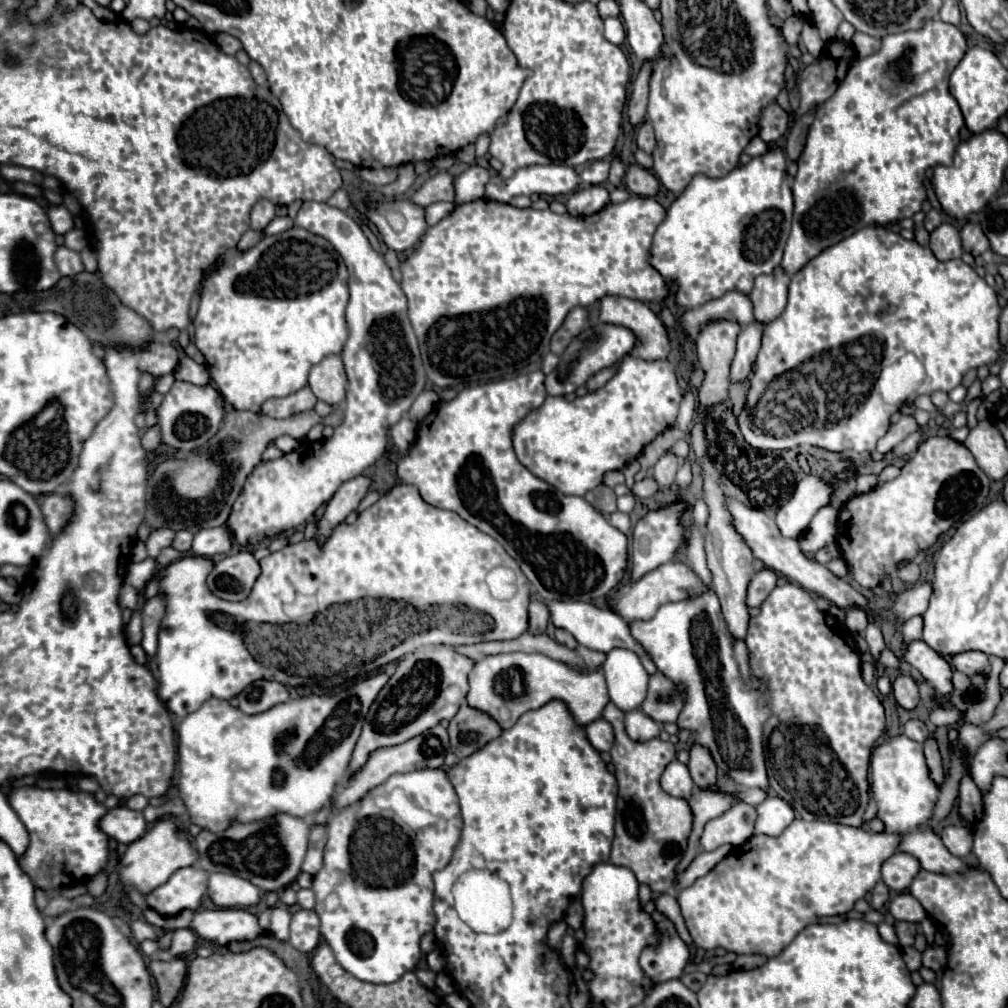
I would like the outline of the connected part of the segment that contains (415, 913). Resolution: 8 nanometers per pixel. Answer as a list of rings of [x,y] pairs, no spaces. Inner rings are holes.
[[[416,770],[408,774],[394,774],[388,782],[368,792],[360,802],[340,810],[328,822],[328,844],[324,850],[324,868],[316,878],[316,914],[320,916],[320,932],[324,926],[324,940],[332,948],[338,964],[356,976],[358,980],[372,984],[396,982],[404,972],[414,970],[420,960],[420,938],[434,928],[434,884],[432,872],[444,868],[462,834],[462,816],[458,806],[458,796],[446,778],[444,770]],[[394,788],[402,788],[412,802],[418,802],[428,812],[436,812],[438,822],[432,828],[412,832],[408,826],[390,810],[376,806],[376,796],[386,796]]]

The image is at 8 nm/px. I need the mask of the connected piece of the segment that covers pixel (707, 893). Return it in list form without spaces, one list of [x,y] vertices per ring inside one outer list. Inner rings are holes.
[[[796,818],[780,836],[756,834],[734,848],[714,870],[678,892],[678,904],[694,944],[702,950],[724,948],[736,954],[778,956],[808,924],[818,918],[846,914],[880,880],[880,868],[898,850],[898,834],[872,832],[836,822],[806,822]]]

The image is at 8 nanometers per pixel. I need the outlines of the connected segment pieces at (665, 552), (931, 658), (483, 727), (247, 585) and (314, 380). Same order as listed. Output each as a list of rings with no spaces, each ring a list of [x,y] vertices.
[[[674,500],[668,506],[650,510],[644,518],[638,520],[632,534],[632,572],[630,582],[638,582],[642,574],[648,574],[650,570],[656,570],[658,566],[672,562],[678,550],[684,544],[684,526],[682,526],[682,514],[686,512],[688,504],[684,500]]]
[[[922,640],[912,642],[906,648],[902,660],[906,660],[912,668],[916,668],[942,696],[948,696],[952,692],[954,668],[944,656],[934,652],[926,642]]]
[[[462,704],[450,720],[450,750],[458,758],[466,758],[502,734],[502,728],[486,712]]]
[[[240,550],[218,560],[206,578],[206,586],[222,600],[244,600],[260,574],[260,566],[252,552]]]
[[[326,356],[320,364],[310,370],[308,386],[314,396],[330,406],[344,400],[346,394],[346,372],[340,356]]]

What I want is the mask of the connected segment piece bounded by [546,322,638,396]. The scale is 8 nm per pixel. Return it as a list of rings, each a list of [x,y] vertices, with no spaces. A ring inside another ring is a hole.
[[[606,322],[586,324],[586,328],[578,336],[574,336],[572,342],[564,348],[564,352],[560,354],[560,362],[554,368],[554,372],[550,372],[546,376],[548,394],[550,396],[574,394],[574,390],[578,386],[586,384],[596,372],[616,364],[630,350],[634,350],[634,346],[638,346],[638,338],[632,330],[626,330],[626,326],[614,326],[614,324],[606,324]]]

